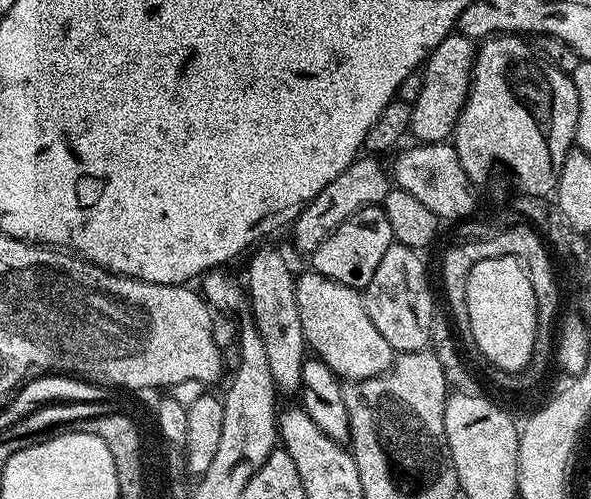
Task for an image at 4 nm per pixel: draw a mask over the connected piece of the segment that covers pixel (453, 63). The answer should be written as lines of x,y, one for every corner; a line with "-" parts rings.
452,32
428,56
421,70
421,94
411,106
410,133
416,134
420,143
441,142
452,137
454,124
459,119
463,105
467,103
467,93
471,90
471,71
475,69
476,53
477,46
472,39

